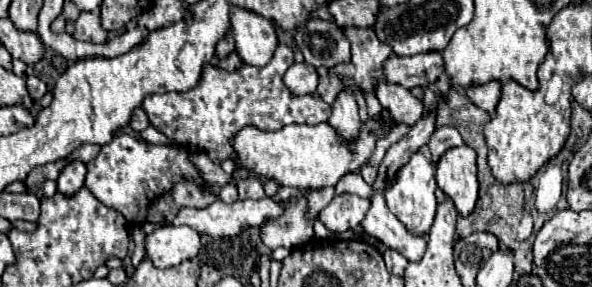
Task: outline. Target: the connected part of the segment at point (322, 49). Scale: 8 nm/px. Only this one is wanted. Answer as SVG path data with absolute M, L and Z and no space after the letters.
M311 18L295 32L295 42L311 66L331 68L339 62L349 62L351 46L335 22Z

